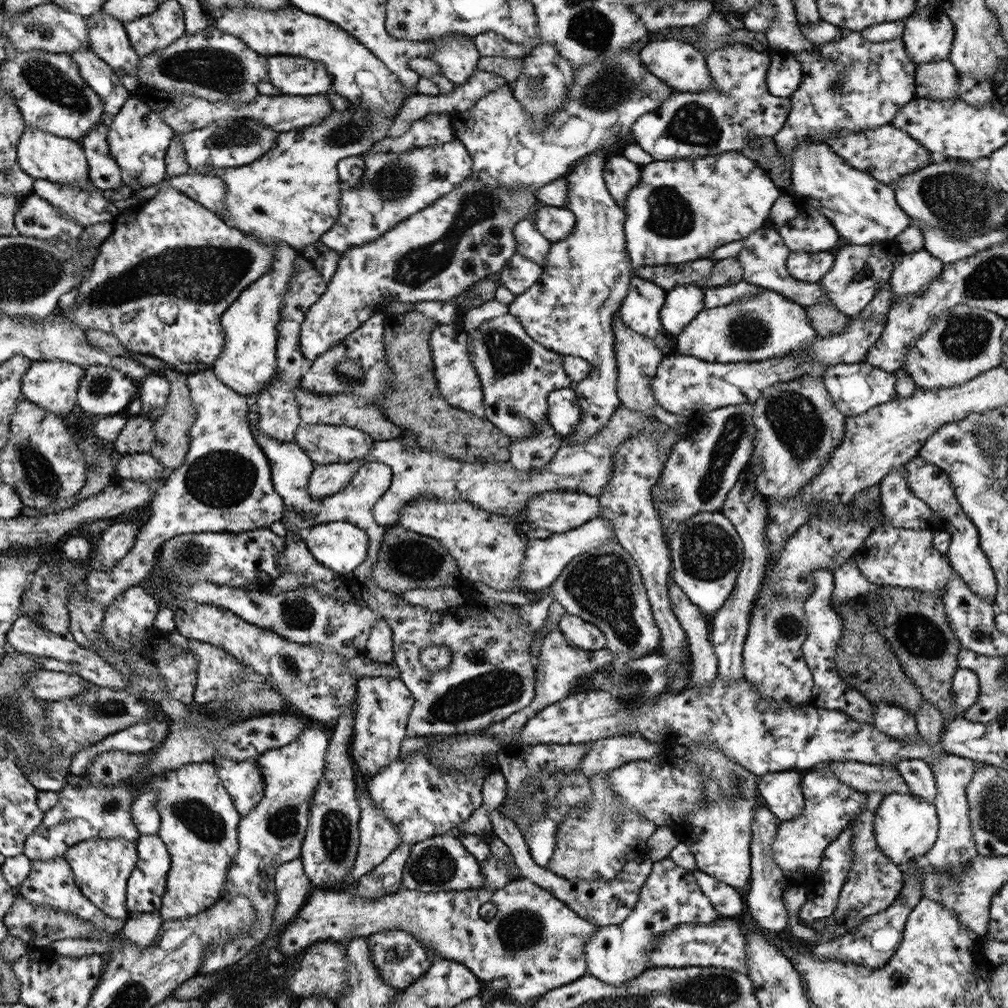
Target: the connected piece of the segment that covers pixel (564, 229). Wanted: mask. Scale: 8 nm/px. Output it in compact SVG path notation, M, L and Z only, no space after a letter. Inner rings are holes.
M538 205L531 217L538 232L552 243L564 240L576 222L575 214L568 208Z

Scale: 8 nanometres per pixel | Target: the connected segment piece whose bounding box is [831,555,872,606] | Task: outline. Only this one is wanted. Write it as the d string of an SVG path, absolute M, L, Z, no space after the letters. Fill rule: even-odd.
M855 555L834 571L834 578L836 584L832 591L831 606L832 602L865 596L869 591L869 585L872 584L860 573L855 563Z

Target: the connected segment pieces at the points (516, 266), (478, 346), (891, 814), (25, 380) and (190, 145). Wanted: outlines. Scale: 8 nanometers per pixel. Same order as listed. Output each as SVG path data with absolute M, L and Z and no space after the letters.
M516 252L501 269L499 284L518 296L538 282L544 268Z
M504 314L486 320L470 332L471 362L477 371L485 396L484 418L512 442L532 437L547 418L547 396L553 390L568 388L572 380L563 368L563 356L546 349L526 335L518 317Z
M909 793L886 795L880 807L876 810L874 818L874 836L879 850L890 861L899 866L904 866L910 861L923 861L926 854L934 848L934 842L938 840L939 827L940 822L938 821L938 813L936 813L934 803L930 804L920 796L910 795Z
M31 361L28 371L22 377L21 389L26 399L45 408L47 412L65 415L74 410L74 406L76 406L76 392L80 390L80 383L84 377L85 369L69 361Z
M238 117L237 119L216 119L213 123L207 124L204 128L199 128L187 133L182 133L182 144L186 151L186 158L189 170L186 173L198 173L200 175L214 174L218 169L224 167L239 167L264 156L268 149L275 146L280 131L271 129L260 121L252 120L250 117Z

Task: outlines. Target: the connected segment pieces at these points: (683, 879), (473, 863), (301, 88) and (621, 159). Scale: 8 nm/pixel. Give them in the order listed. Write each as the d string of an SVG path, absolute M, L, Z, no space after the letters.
M668 857L664 858L664 860L654 861L651 873L646 877L639 892L640 895L636 907L634 907L628 918L616 925L600 927L596 934L587 942L584 958L587 962L588 974L599 978L606 984L620 986L622 983L634 980L639 974L649 968L650 951L655 945L655 939L659 933L670 932L671 929L687 923L703 926L705 923L712 923L720 918L711 900L698 888L695 882L693 871L688 871L686 868L678 866L675 860Z
M446 833L412 846L401 876L401 888L416 892L474 890L482 889L483 886L485 886L485 880L480 863L464 849L457 838Z
M294 55L268 57L268 81L276 85L281 95L324 95L333 86L333 73L324 63Z
M619 152L605 162L603 177L608 192L622 209L625 208L626 195L639 183L641 167Z

